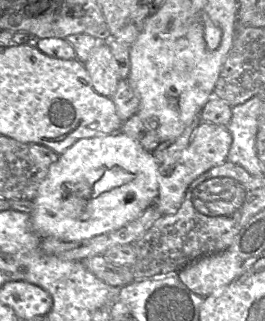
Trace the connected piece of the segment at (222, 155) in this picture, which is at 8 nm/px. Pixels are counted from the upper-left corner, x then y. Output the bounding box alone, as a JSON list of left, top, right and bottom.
[31,122,232,241]

